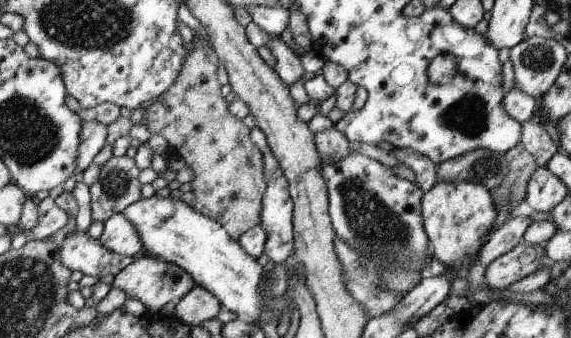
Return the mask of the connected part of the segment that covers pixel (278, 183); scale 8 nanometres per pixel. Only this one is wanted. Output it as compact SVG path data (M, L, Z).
M252 127L249 130L248 136L252 140L256 149L260 151L263 159L263 177L266 185L264 193L261 197L261 211L260 211L260 227L264 229L265 243L264 253L270 261L274 263L284 263L286 257L293 256L293 233L291 224L291 211L293 208L292 200L290 199L287 181L282 170L280 169L279 163L276 158L272 155L270 148L266 143L264 133L256 127Z

